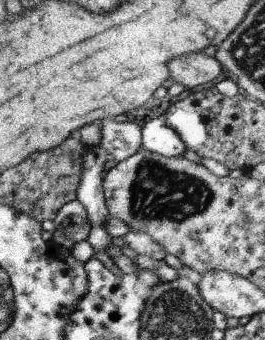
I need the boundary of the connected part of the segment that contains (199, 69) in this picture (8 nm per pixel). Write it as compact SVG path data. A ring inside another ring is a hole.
M192 53L186 57L172 59L168 63L168 77L184 88L192 89L196 85L204 85L214 81L220 75L220 65L214 57L204 53Z

